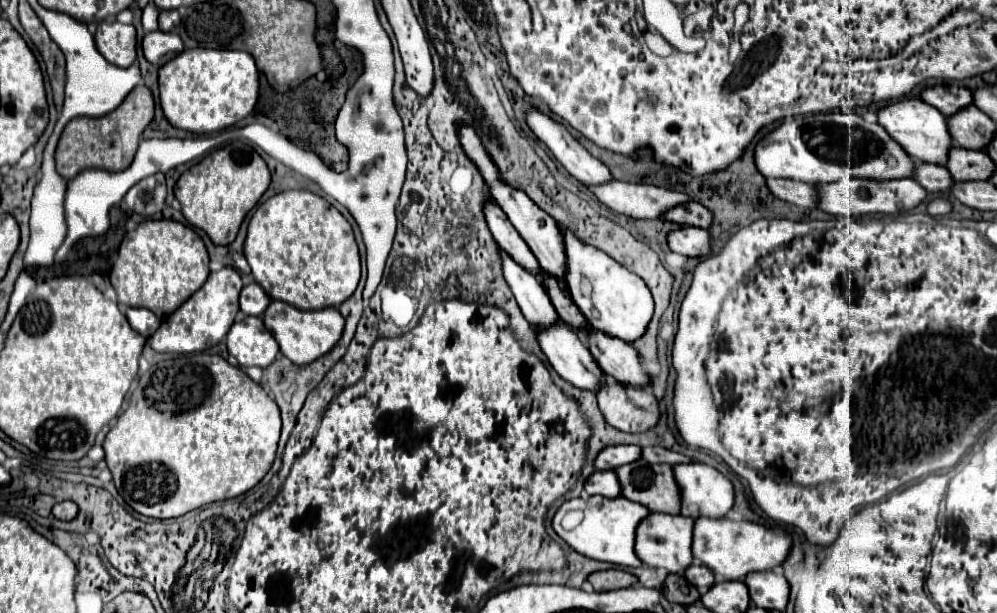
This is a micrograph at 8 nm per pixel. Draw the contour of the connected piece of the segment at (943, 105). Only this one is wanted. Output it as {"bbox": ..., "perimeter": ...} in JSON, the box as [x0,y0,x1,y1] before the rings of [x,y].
{"bbox":[922,84,974,116],"perimeter":[[[940,84],[934,88],[926,88],[922,92],[922,98],[936,106],[944,116],[954,116],[958,110],[970,106],[974,102],[972,92],[958,84]]]}

